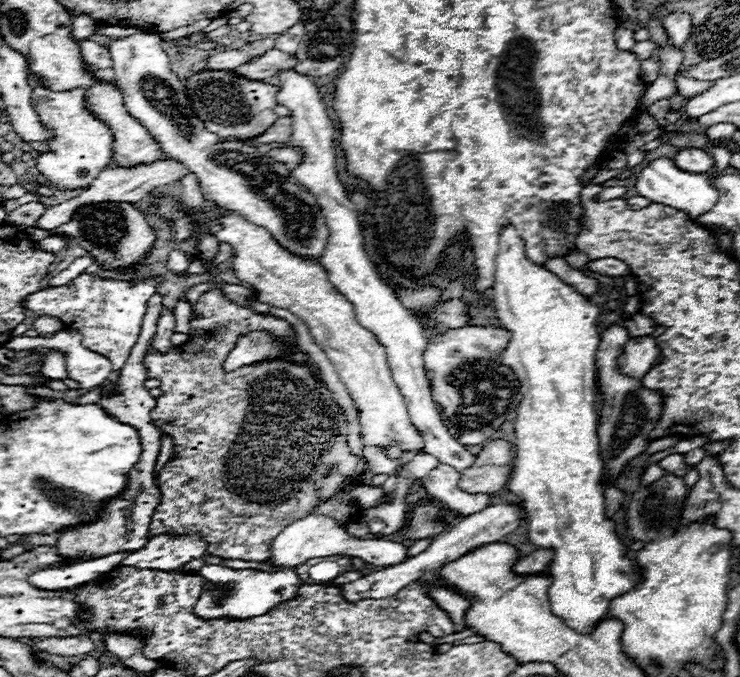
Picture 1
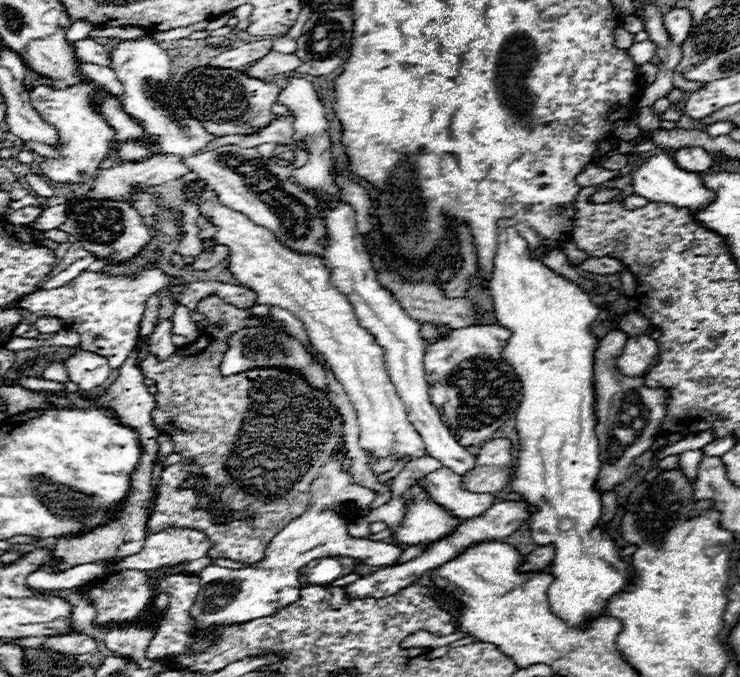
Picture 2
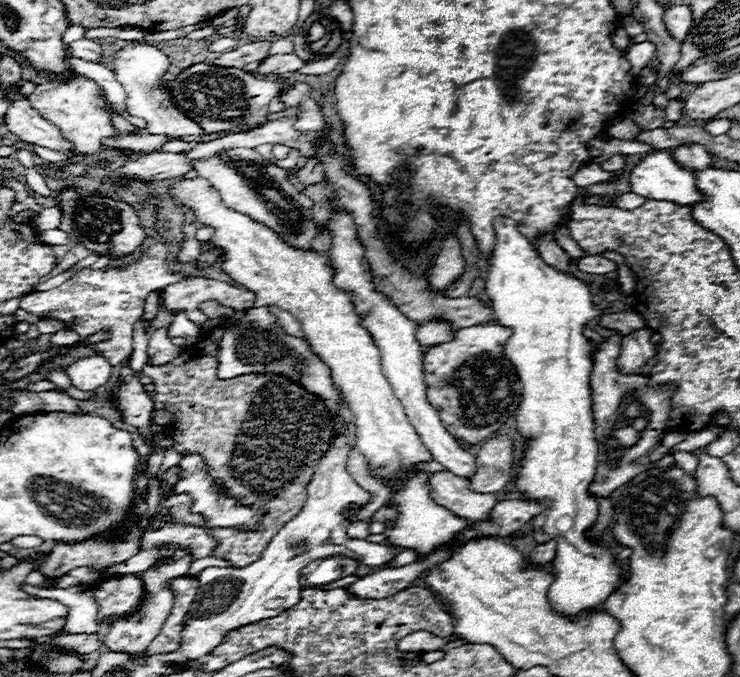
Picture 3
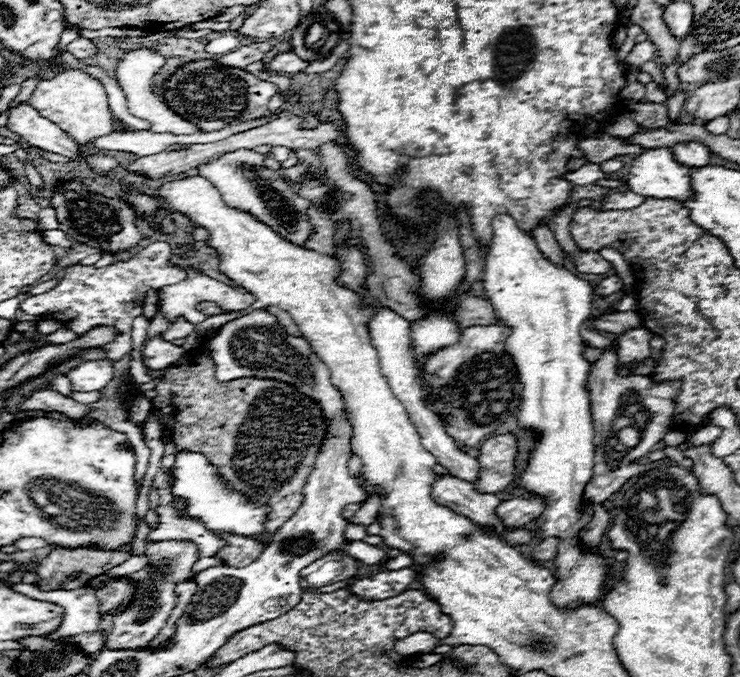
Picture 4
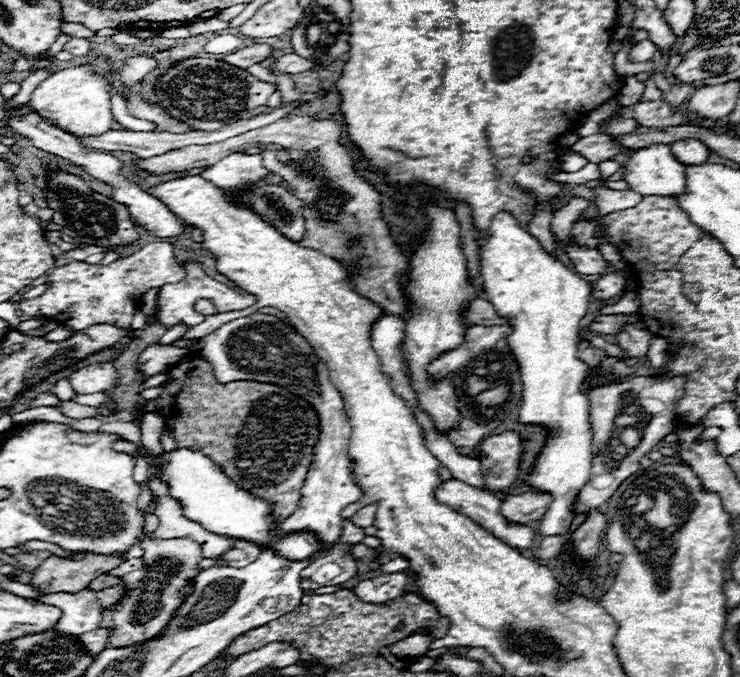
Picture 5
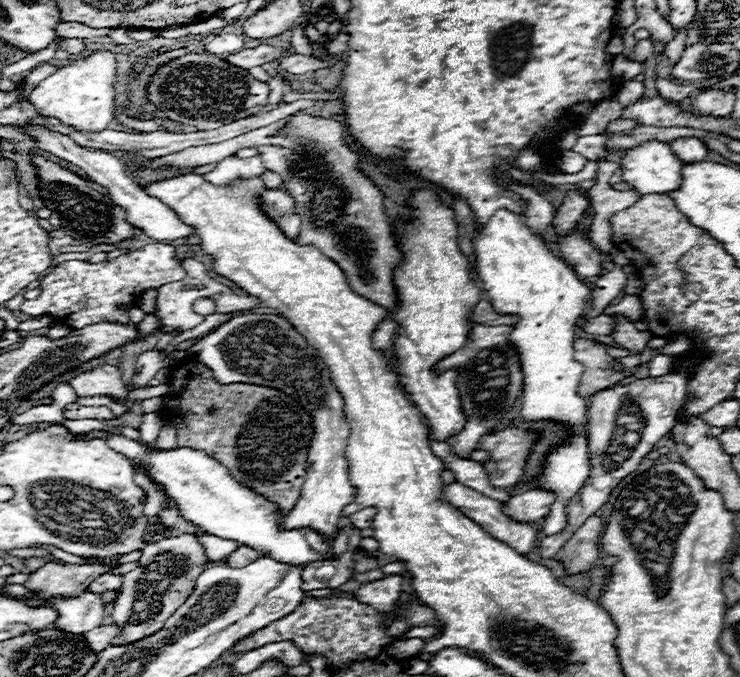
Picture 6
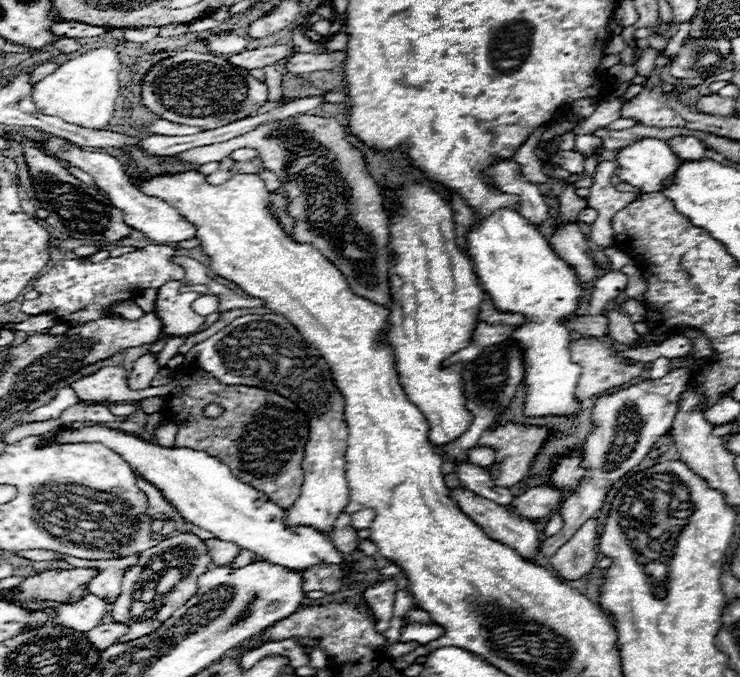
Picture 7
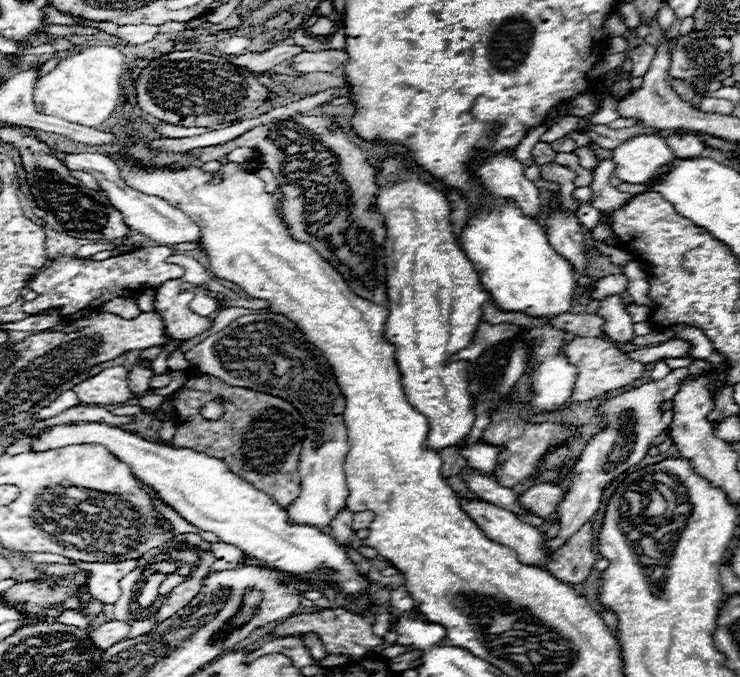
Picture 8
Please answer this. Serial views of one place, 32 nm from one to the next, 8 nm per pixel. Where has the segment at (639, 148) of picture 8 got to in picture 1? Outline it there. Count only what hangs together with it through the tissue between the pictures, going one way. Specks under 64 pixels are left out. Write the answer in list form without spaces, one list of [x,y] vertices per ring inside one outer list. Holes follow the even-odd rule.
[[[668,158],[652,160],[636,176],[634,188],[638,190],[640,196],[650,198],[652,202],[666,204],[666,206],[676,208],[676,210],[684,210],[692,220],[696,220],[702,214],[706,214],[712,206],[716,206],[716,200],[720,198],[720,192],[712,186],[712,174],[688,174],[688,172],[676,168],[674,162],[668,160]]]

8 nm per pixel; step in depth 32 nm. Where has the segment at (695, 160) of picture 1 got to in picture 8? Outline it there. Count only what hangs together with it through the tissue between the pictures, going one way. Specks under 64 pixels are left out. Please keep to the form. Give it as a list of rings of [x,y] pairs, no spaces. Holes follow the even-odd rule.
[[[676,134],[666,140],[666,144],[672,148],[676,158],[700,158],[706,144],[698,140],[694,134]]]

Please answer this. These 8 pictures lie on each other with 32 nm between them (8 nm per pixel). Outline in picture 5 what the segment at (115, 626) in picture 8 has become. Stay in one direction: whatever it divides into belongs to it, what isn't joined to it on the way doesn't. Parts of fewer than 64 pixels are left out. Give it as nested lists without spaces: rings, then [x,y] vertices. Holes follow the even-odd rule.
[[[98,628],[98,630],[92,630],[92,632],[84,632],[78,636],[80,644],[86,648],[86,652],[90,654],[98,654],[106,648],[108,644],[108,636],[110,636],[110,630],[106,628]]]

